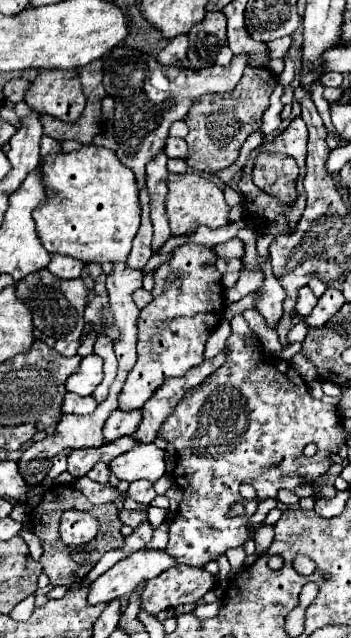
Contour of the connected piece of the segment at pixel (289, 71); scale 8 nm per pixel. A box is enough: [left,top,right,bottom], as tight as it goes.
[280,57,296,87]

